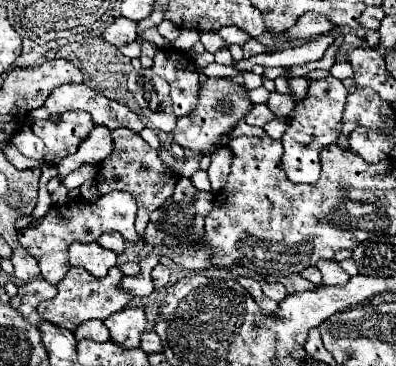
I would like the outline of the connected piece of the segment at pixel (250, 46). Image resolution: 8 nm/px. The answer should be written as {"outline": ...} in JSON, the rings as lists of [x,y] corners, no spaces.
{"outline":[[[249,38],[247,42],[245,42],[245,46],[243,46],[243,52],[245,52],[245,58],[251,58],[251,56],[255,56],[255,54],[261,54],[261,52],[265,52],[267,48],[259,42],[259,40],[255,40],[255,38]]]}

